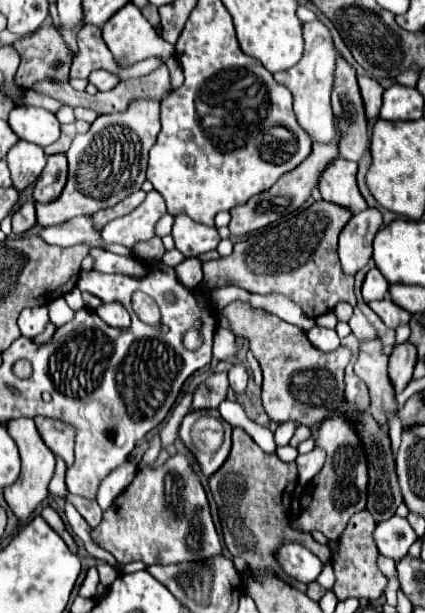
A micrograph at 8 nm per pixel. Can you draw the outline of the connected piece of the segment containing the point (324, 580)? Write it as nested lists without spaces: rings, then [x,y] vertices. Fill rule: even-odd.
[[[325,564],[323,566],[323,570],[321,574],[319,574],[319,578],[317,578],[317,582],[323,586],[323,588],[327,588],[327,590],[330,590],[333,588],[333,585],[335,583],[335,575],[333,571],[333,567],[329,564]]]

